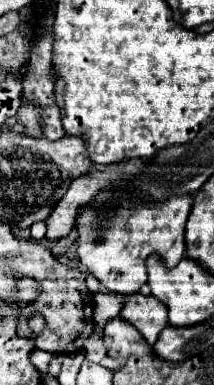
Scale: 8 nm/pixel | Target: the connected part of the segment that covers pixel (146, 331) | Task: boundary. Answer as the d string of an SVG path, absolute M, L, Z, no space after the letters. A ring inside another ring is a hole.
M133 293L125 297L121 319L131 323L149 345L153 345L159 333L169 325L167 307L155 297L145 297L141 293Z

